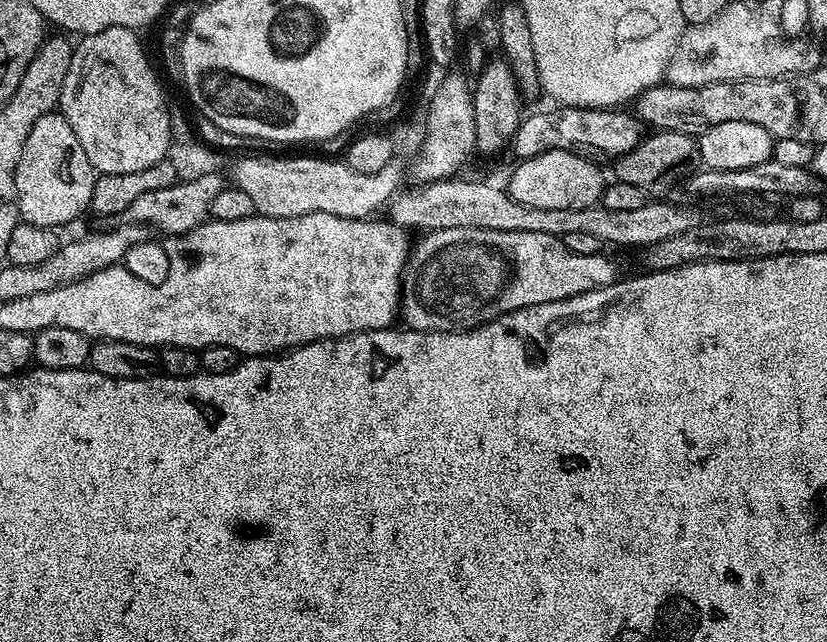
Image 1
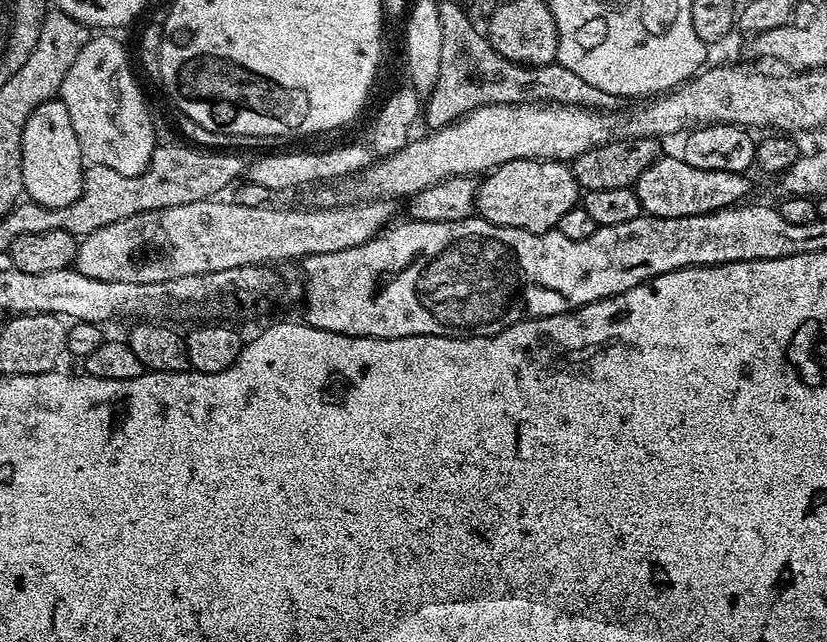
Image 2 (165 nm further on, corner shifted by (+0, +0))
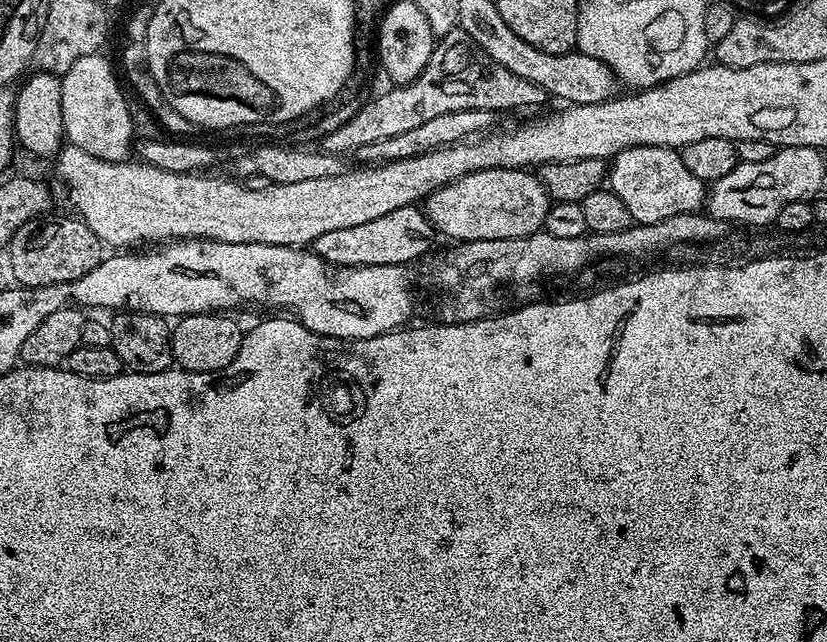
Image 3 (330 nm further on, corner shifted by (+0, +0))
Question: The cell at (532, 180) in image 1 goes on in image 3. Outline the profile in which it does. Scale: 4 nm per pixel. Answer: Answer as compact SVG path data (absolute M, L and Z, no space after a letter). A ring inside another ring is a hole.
M491 168L478 170L434 190L422 207L437 233L449 236L452 242L466 240L521 240L541 231L550 207L550 197L539 175L523 168Z

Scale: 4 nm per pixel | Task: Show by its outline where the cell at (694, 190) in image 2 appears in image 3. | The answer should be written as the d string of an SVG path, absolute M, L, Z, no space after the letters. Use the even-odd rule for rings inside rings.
M624 148L612 157L606 172L606 184L614 194L618 194L618 198L622 198L637 224L653 224L674 218L674 214L699 212L706 204L706 181L690 174L679 151L674 148Z

